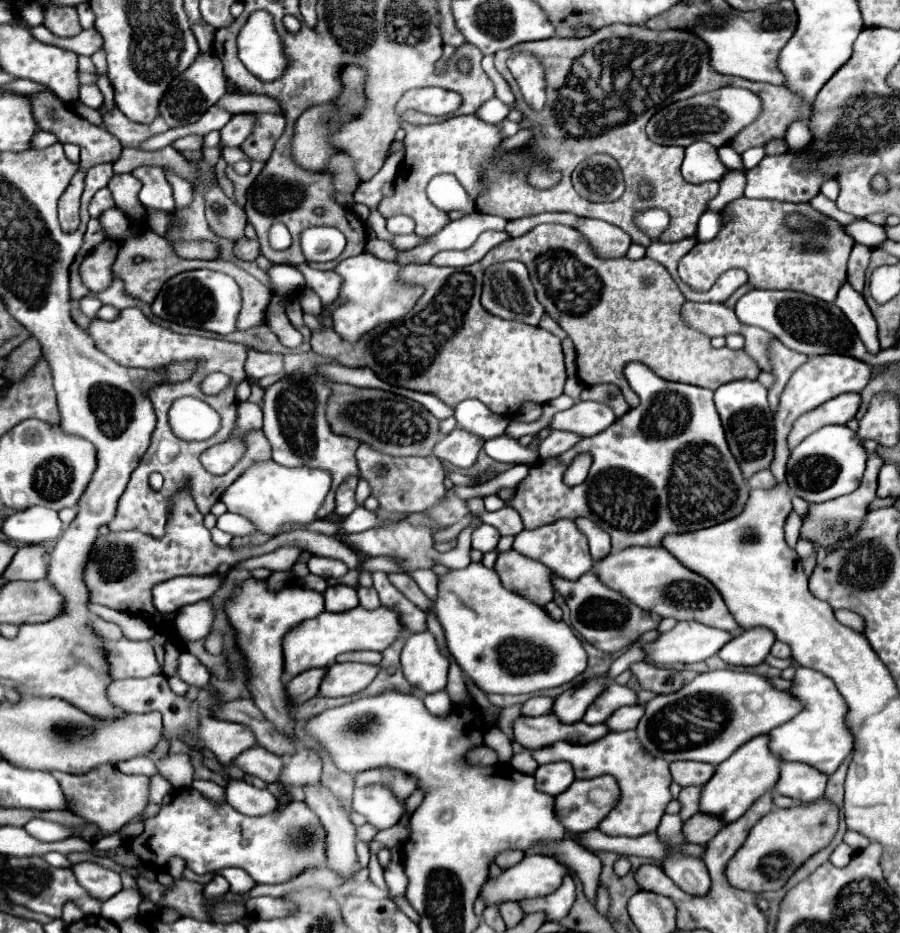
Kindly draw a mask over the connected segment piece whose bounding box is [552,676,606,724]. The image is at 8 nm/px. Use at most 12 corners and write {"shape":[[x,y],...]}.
{"shape":[[596,676],[562,692],[552,714],[564,724],[582,720],[602,692],[606,678]]}

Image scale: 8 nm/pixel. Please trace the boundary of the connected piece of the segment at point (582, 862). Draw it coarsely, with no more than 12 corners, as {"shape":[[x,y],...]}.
{"shape":[[572,838],[554,844],[562,862],[572,866],[590,902],[596,898],[600,858]]}

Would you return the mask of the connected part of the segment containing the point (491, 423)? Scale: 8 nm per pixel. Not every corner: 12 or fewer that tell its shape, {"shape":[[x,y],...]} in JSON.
{"shape":[[480,400],[454,408],[456,428],[484,440],[508,426],[506,416],[492,414]]}

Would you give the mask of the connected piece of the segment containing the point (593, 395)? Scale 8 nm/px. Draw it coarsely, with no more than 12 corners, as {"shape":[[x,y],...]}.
{"shape":[[612,384],[586,386],[580,400],[608,404],[616,418],[630,408]]}

